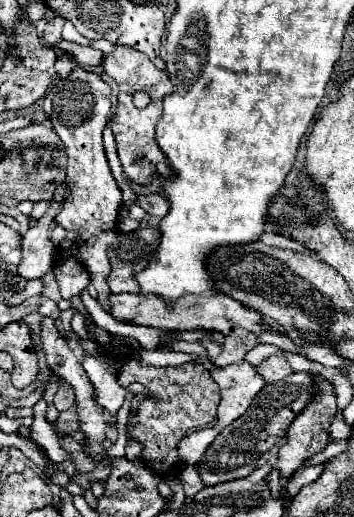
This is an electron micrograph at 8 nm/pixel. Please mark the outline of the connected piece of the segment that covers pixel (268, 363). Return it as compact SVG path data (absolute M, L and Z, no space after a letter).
M272 355L272 357L264 359L260 365L256 365L254 369L256 369L256 373L260 373L264 377L266 383L274 383L274 381L282 379L284 375L294 373L290 363L282 355Z

